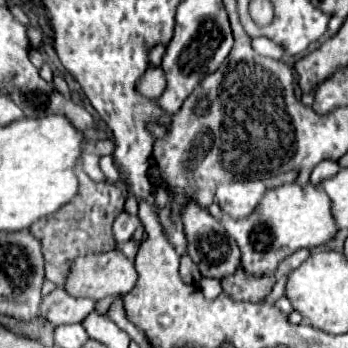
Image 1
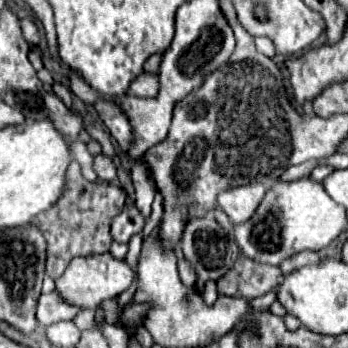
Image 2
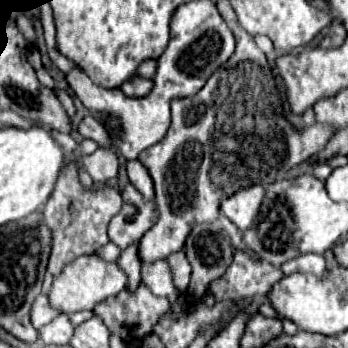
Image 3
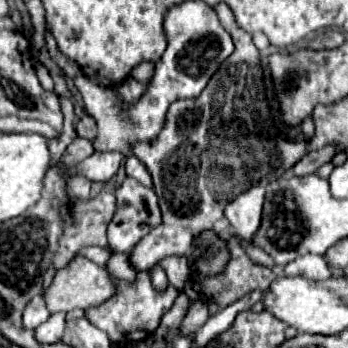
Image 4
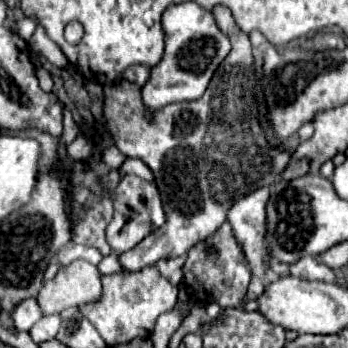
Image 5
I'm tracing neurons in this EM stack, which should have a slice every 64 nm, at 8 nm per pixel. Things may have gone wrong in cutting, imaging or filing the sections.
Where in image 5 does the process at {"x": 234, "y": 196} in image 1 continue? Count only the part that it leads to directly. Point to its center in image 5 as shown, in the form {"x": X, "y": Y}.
{"x": 248, "y": 216}

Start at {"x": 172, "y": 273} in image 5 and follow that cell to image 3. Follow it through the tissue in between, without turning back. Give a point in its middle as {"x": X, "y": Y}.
{"x": 180, "y": 265}

